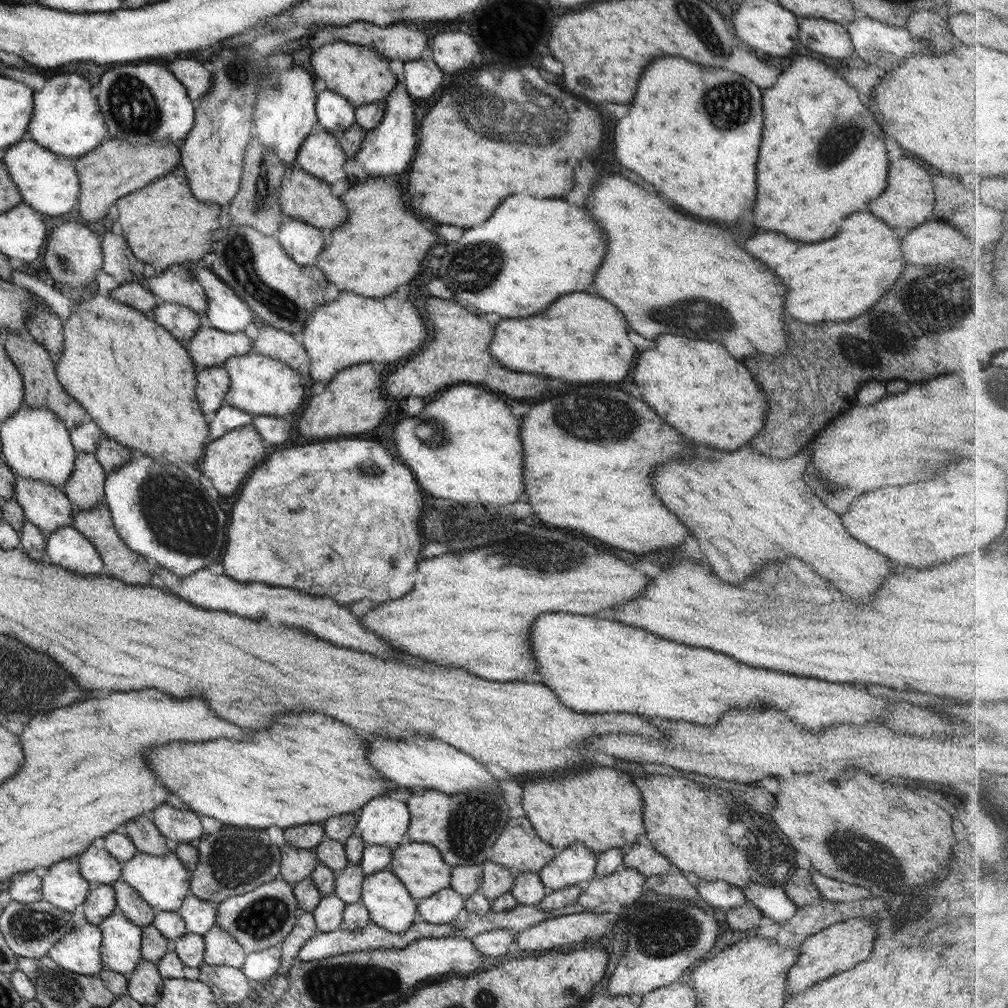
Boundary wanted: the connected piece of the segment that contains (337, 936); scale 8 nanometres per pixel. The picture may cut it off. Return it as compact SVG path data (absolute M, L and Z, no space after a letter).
M417 919L413 922L413 925L402 934L394 934L388 932L381 926L376 926L370 922L366 926L357 930L348 930L341 927L334 932L317 932L306 944L300 949L297 960L310 962L312 960L322 960L336 956L338 954L346 954L348 952L364 952L365 950L392 950L393 948L406 948L409 944L412 944L416 940L421 938L446 938L454 937L455 926L444 924L430 924L429 922Z

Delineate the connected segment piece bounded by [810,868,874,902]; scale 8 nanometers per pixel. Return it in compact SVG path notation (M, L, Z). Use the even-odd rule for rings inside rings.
M813 868L810 871L811 879L819 890L822 899L832 902L852 902L874 895L870 889L828 878Z

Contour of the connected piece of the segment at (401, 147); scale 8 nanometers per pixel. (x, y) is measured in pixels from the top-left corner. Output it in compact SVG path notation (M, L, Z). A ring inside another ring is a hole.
M399 82L385 99L384 118L376 128L367 131L360 150L352 158L364 166L363 169L368 177L400 174L412 162L412 156L416 152L417 138L416 118L414 118L415 105L412 99L406 92L405 86Z

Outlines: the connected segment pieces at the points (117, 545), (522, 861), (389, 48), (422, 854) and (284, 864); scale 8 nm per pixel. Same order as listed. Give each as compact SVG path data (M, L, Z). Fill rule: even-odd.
M103 501L93 506L90 510L77 510L73 513L74 526L87 535L101 554L101 558L108 567L108 575L120 579L122 582L136 586L150 585L154 573L153 565L141 554L132 550L131 547L123 541L123 538L116 530L114 519L112 519L111 510Z
M520 816L510 819L495 840L490 860L515 874L538 873L558 850L537 835L527 816Z
M352 22L348 26L322 26L340 42L359 44L377 50L389 60L413 61L420 59L429 47L428 36L415 26L376 26L368 22Z
M411 842L394 848L390 870L408 889L415 899L428 898L444 888L450 887L452 867L441 857L440 851L425 842Z
M287 843L282 844L280 850L281 875L290 884L308 878L318 865L317 854L310 850L294 848Z

